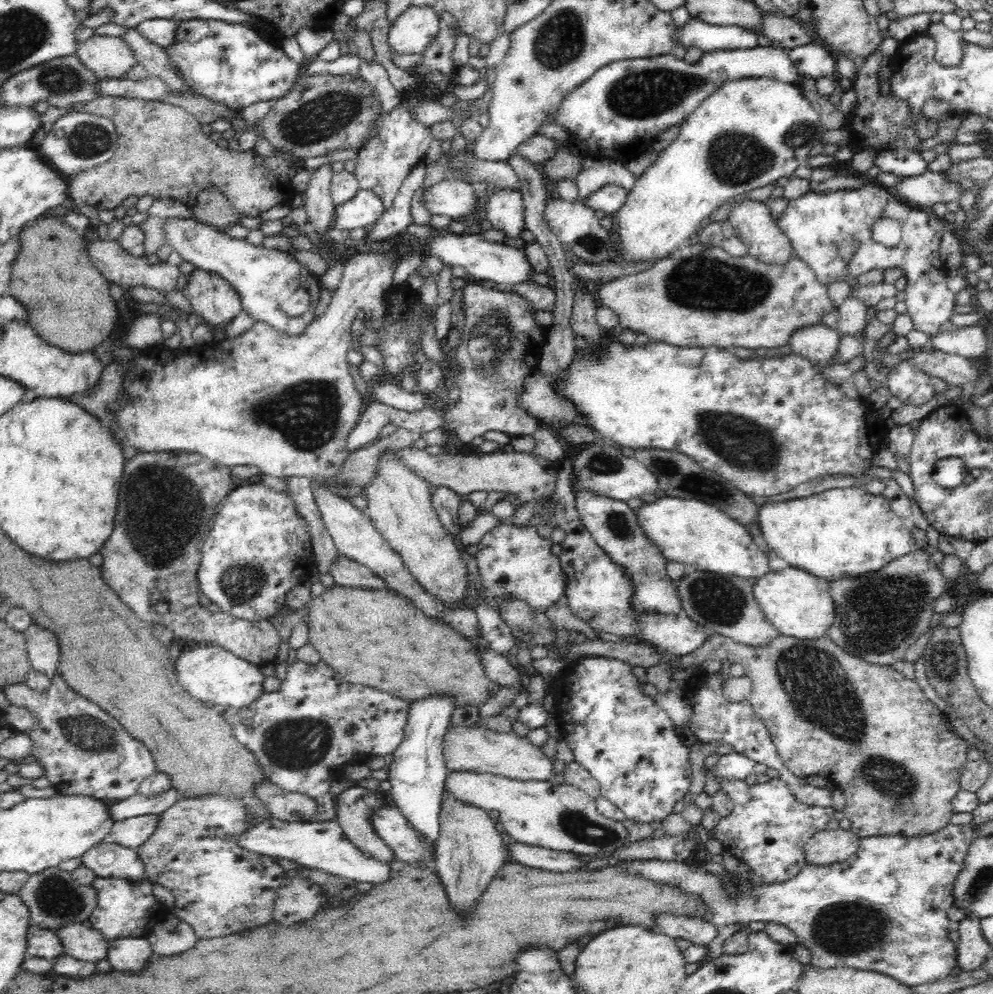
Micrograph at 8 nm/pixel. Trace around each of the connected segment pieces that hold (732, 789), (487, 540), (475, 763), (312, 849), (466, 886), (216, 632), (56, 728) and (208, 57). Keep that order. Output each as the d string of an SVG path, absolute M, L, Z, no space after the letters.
M718 777L718 783L734 801L733 811L721 817L713 829L713 838L722 843L723 854L734 855L765 883L781 883L800 873L806 864L803 853L806 842L816 832L828 829L835 809L800 802L780 777L754 785L748 785L744 779Z
M500 523L486 532L477 544L478 553L475 555L475 559L477 560L478 571L480 571L487 604L495 610L500 610L500 604L506 598L516 598L517 600L524 600L539 612L547 612L550 606L558 604L564 596L566 582L560 559L550 552L551 546L551 539L538 536L534 526L523 527Z
M458 726L448 730L442 740L442 751L444 751L444 763L448 772L474 771L488 772L503 776L512 780L540 780L546 782L562 782L556 780L558 775L554 771L552 757L544 755L540 747L523 736L493 732L486 727Z
M276 817L264 818L237 836L240 848L270 857L288 858L303 867L327 872L353 882L370 882L373 886L390 880L391 867L360 850L344 835L336 819L311 823L286 822Z
M444 792L440 806L440 836L434 843L433 867L456 910L470 910L496 872L508 862L502 836L495 826L489 811L470 806Z
M137 452L124 466L116 526L99 550L103 556L101 576L139 620L150 627L154 624L166 626L179 644L212 644L254 665L265 666L277 660L281 643L280 635L268 619L248 621L224 612L212 614L208 608L204 610L198 601L197 572L202 547L219 504L237 484L229 467L194 452Z
M58 673L51 678L50 686L39 693L30 688L25 682L9 684L2 688L10 704L28 709L37 720L37 724L26 733L32 741L32 754L28 761L36 762L44 767L44 775L49 785L62 795L68 796L93 796L100 800L124 800L139 792L139 786L148 776L155 773L155 760L153 754L144 748L144 744L132 738L113 714L108 714L98 704L80 696L73 691L64 677Z
M221 20L179 21L176 40L164 51L192 91L235 111L242 111L259 100L283 97L296 80L310 76L316 69L292 61L282 47L268 42L251 26Z

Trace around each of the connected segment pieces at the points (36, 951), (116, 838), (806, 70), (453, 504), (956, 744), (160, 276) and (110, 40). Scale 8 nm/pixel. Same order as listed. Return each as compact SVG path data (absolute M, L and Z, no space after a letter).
M29 926L27 932L26 956L56 960L65 954L56 932Z
M158 815L135 816L115 821L108 834L108 839L112 843L136 849L154 834L156 828L158 828Z
M810 42L804 46L789 49L788 57L804 77L818 79L823 76L837 75L835 54L820 44Z
M432 486L431 503L433 511L438 514L440 522L452 538L462 531L461 525L458 523L458 505L462 501L461 495L454 490Z
M711 633L708 640L704 642L695 652L686 654L681 658L672 658L664 660L657 666L647 669L646 683L654 684L658 688L666 688L670 686L667 674L668 668L694 668L702 665L707 660L729 661L731 664L740 664L745 669L745 675L752 679L753 689L747 698L753 706L756 716L760 718L767 727L768 733L776 745L777 753L784 761L786 768L789 768L796 776L806 778L820 774L824 776L830 784L836 786L845 795L845 806L842 809L843 814L851 822L851 831L860 838L866 836L882 836L882 835L900 835L904 837L926 836L928 833L938 832L941 828L950 824L951 816L954 814L951 803L952 797L961 790L960 774L967 759L967 750L969 749L969 741L960 738L956 733L949 729L950 724L946 722L945 712L940 711L932 701L924 695L922 688L914 681L908 679L904 671L894 670L890 665L878 666L869 664L866 660L858 658L844 651L839 644L836 644L827 635L820 638L800 639L796 637L788 637L779 635L768 646L752 647L738 644L731 638L721 636L717 633Z
M85 239L85 248L90 254L92 263L98 267L98 270L111 282L128 289L131 286L146 286L146 288L156 288L162 292L172 292L179 286L179 282L184 280L183 274L180 273L178 266L169 264L168 261L162 261L150 265L146 262L145 257L133 256L126 250L120 247L120 244L116 240L94 240L87 242Z
M94 35L80 42L74 54L100 78L123 78L138 63L122 37L108 35Z

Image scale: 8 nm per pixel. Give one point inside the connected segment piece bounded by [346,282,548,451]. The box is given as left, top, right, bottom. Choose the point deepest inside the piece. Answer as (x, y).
(501, 342)

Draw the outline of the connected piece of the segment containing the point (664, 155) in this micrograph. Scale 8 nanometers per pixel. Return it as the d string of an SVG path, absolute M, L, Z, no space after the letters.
M742 78L722 84L716 92L712 92L708 98L705 98L700 106L696 108L696 111L684 120L677 138L665 150L660 152L660 156L652 161L650 168L636 180L632 190L628 191L626 202L613 215L614 231L621 237L621 242L619 243L621 244L621 256L618 264L630 264L630 262L649 261L652 259L659 261L669 257L676 249L695 238L696 233L702 228L700 222L704 218L711 217L720 206L737 194L749 193L749 191L756 188L773 184L779 178L793 176L800 164L810 157L810 150L821 142L822 135L826 130L822 125L820 114L812 108L812 104L804 97L802 91L803 89L800 86L784 84L772 78Z

